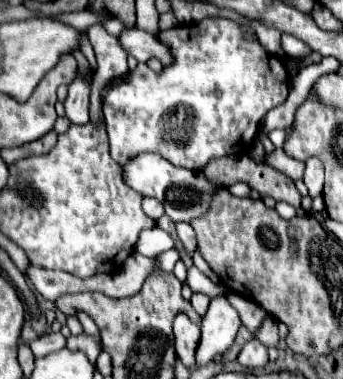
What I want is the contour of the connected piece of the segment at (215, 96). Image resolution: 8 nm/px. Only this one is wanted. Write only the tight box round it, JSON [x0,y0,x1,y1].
[104,17,290,169]

